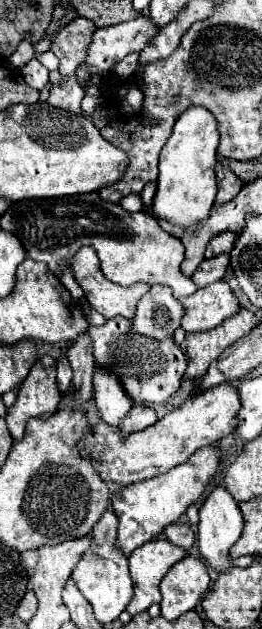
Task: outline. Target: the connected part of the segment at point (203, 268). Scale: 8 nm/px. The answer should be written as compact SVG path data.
M221 254L221 256L215 256L215 258L203 260L203 262L199 264L199 268L195 270L195 274L191 276L191 280L193 280L199 288L205 288L207 284L221 280L221 278L225 276L227 266L229 266L229 256L227 256L227 254Z

